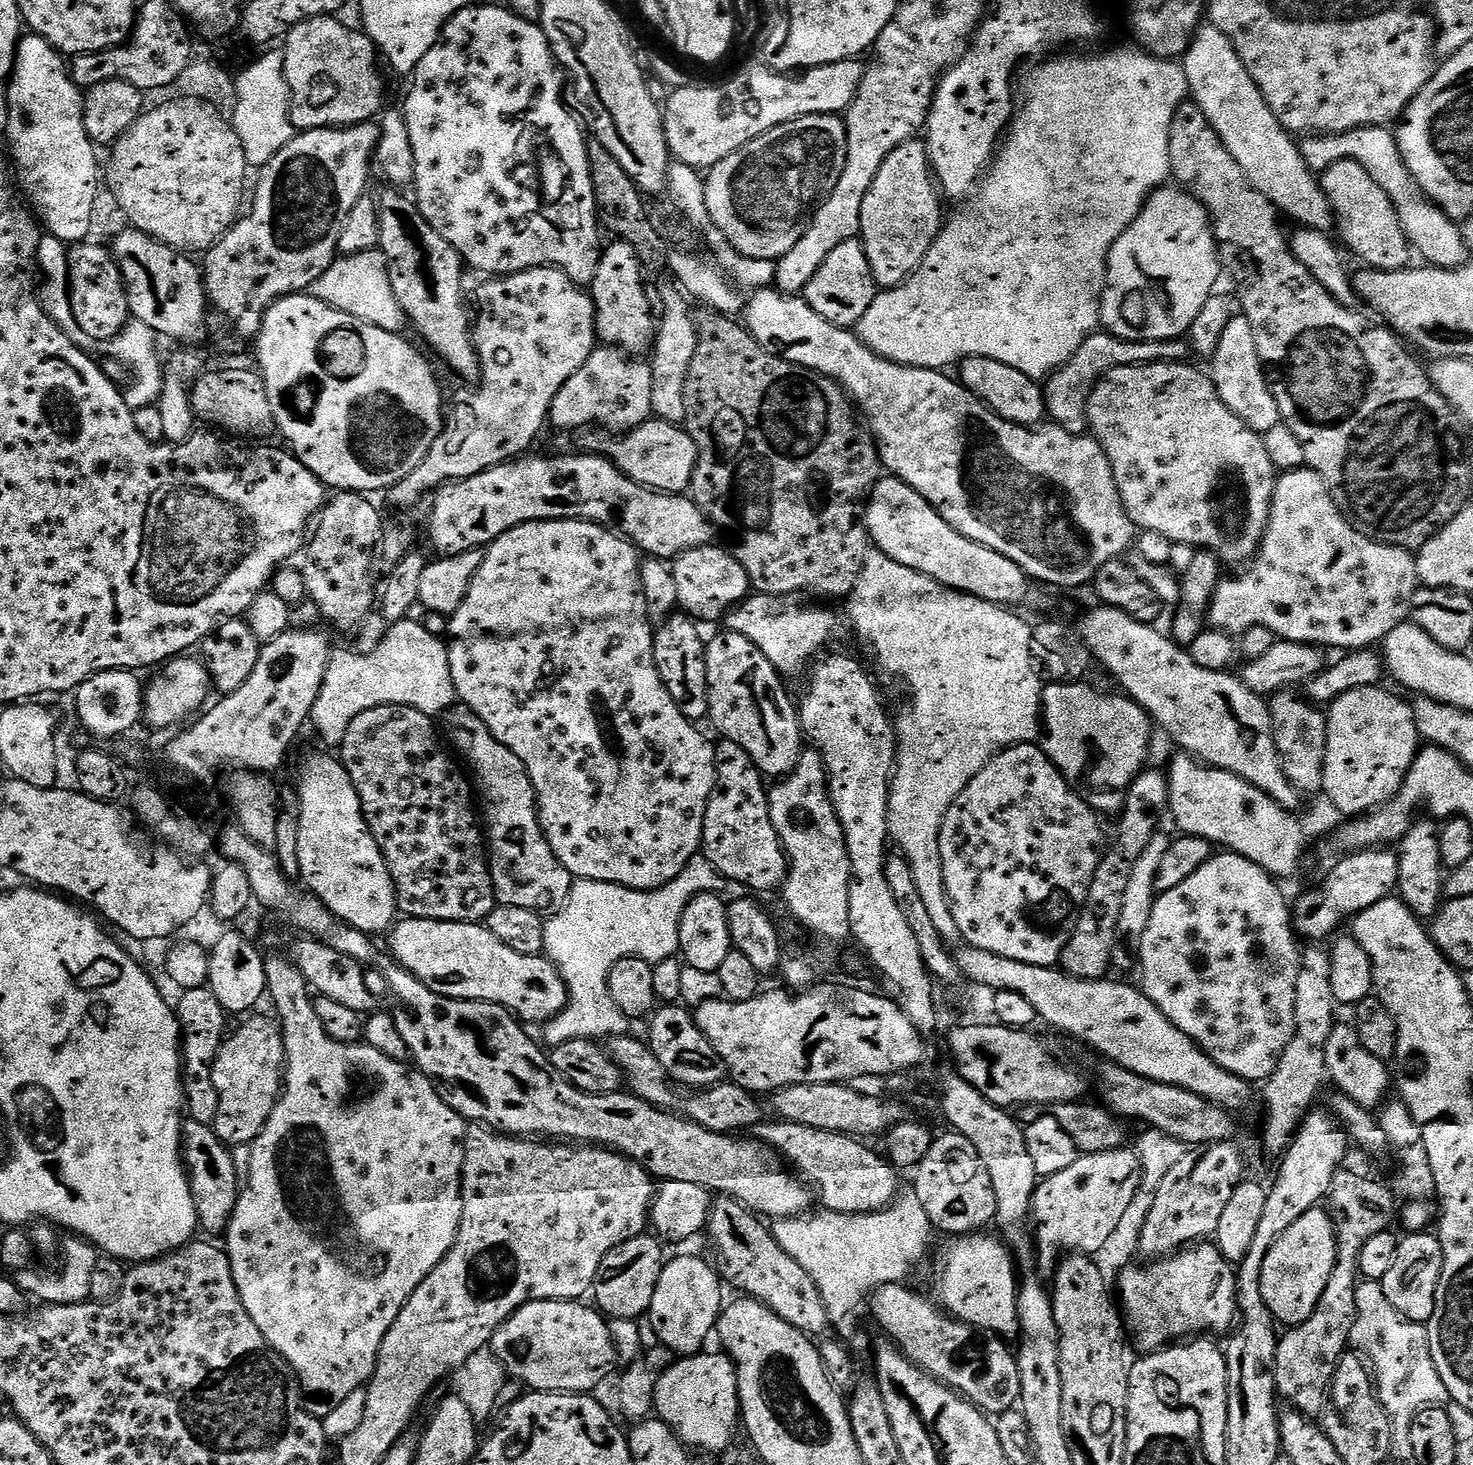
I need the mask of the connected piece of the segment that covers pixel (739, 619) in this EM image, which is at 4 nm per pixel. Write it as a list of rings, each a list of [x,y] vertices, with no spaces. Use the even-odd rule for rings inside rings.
[[[752,594],[739,606],[732,608],[726,616],[727,631],[742,634],[747,640],[754,642],[754,646],[758,646],[758,650],[766,654],[781,677],[789,681],[798,679],[800,675],[803,677],[811,669],[836,632],[836,616],[830,609],[799,604],[798,601],[799,599],[786,596]]]

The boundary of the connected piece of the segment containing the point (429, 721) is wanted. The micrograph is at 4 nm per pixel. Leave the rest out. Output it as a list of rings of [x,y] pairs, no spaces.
[[[387,704],[386,706],[374,706],[370,710],[362,710],[362,714],[358,714],[358,718],[354,718],[350,722],[343,742],[338,746],[338,759],[350,774],[350,778],[358,790],[358,798],[362,802],[362,810],[368,823],[368,829],[378,842],[378,846],[384,855],[384,861],[388,863],[392,881],[396,884],[396,902],[399,911],[405,917],[414,920],[441,920],[442,922],[458,922],[459,924],[479,924],[487,921],[488,915],[495,910],[498,903],[496,887],[492,881],[490,856],[486,851],[486,836],[482,831],[482,820],[478,815],[478,804],[474,799],[473,785],[470,783],[465,769],[463,767],[460,769],[448,757],[449,749],[442,743],[442,736],[438,728],[438,733],[436,733],[436,728],[432,724],[435,724],[433,717],[428,716],[422,710],[414,710],[408,704]]]

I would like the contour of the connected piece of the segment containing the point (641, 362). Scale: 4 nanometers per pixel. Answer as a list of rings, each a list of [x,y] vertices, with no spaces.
[[[597,346],[578,374],[574,374],[574,378],[570,378],[570,382],[566,382],[558,394],[554,394],[548,418],[551,427],[576,428],[593,420],[596,423],[593,425],[609,433],[623,434],[653,419],[653,398],[654,378],[651,363],[647,359],[637,358],[623,348]]]

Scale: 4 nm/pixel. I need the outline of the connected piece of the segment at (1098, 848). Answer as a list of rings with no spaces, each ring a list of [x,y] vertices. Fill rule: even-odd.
[[[1039,743],[1016,744],[998,753],[979,774],[972,779],[954,798],[950,810],[946,810],[946,818],[942,818],[940,831],[940,849],[942,850],[942,878],[946,878],[946,894],[950,898],[950,910],[954,910],[954,922],[958,922],[961,941],[967,947],[986,950],[990,954],[998,954],[1002,958],[1014,958],[1014,962],[1026,962],[1030,966],[1050,968],[1060,963],[1066,942],[1070,942],[1070,934],[1080,917],[1082,906],[1086,902],[1086,894],[1090,890],[1090,882],[1094,878],[1094,870],[1098,870],[1098,862],[1106,851],[1106,836],[1100,825],[1101,817],[1096,809],[1084,800],[1083,796],[1069,784],[1068,779],[1050,762]]]

